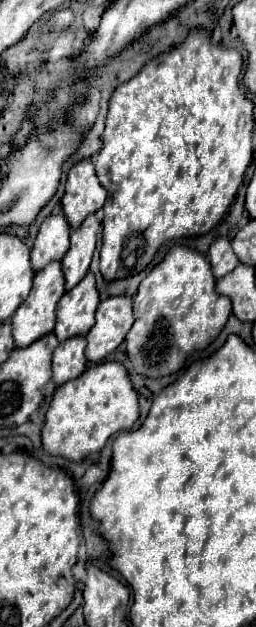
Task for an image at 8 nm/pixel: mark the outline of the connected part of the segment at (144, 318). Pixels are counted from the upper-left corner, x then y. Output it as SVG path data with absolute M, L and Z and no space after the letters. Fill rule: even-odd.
M175 244L139 284L133 298L135 324L125 338L125 350L135 370L143 376L177 372L193 350L205 348L225 326L231 300L215 290L209 260L195 248Z

